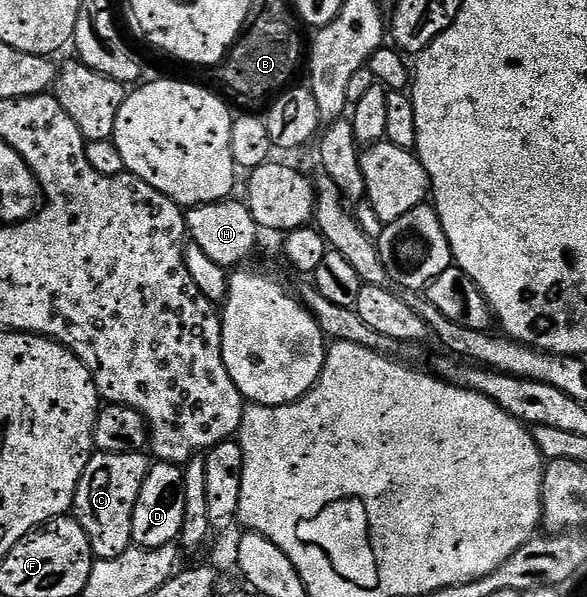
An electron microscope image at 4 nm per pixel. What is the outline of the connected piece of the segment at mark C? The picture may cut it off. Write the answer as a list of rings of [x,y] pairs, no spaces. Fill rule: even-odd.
[[[102,451],[90,455],[89,463],[83,469],[83,477],[77,486],[71,511],[77,523],[87,533],[89,544],[97,559],[119,557],[131,547],[133,543],[131,521],[135,501],[139,497],[139,489],[143,489],[143,481],[150,466],[150,456],[140,451],[131,453]]]

